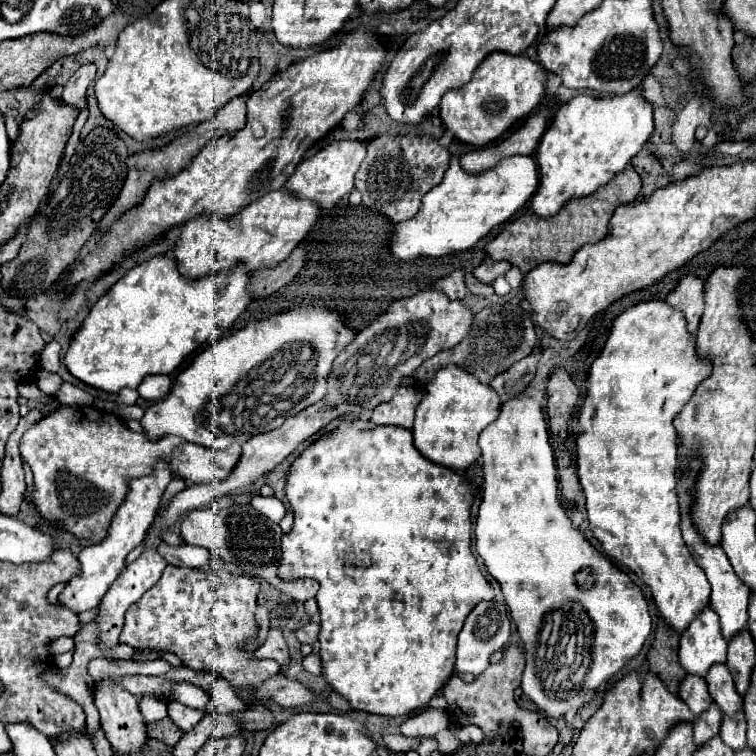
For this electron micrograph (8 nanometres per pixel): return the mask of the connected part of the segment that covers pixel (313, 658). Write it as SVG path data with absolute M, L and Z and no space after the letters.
M312 653L312 655L304 657L304 669L312 675L322 675L322 663L320 663L318 653Z

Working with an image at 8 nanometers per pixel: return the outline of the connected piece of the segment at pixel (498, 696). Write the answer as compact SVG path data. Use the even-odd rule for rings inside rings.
M510 645L504 649L500 663L490 665L482 675L476 675L472 683L464 683L458 677L450 677L450 681L444 687L444 697L448 703L448 711L452 711L456 723L476 725L484 731L486 737L506 735L518 711L518 705L514 701L514 691L520 687L524 663L526 663L524 649L518 645Z

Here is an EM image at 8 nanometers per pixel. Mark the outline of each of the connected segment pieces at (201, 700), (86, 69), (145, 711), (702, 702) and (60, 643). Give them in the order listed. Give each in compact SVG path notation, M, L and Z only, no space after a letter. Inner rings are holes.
M174 683L172 687L174 700L188 707L204 709L210 700L210 697L200 687L190 683Z
M86 63L82 65L64 85L62 91L62 103L76 107L78 111L82 111L86 107L86 87L90 85L90 81L96 77L96 65Z
M144 697L144 701L140 701L140 711L144 715L144 721L156 721L156 719L162 719L162 715L168 715L166 703L148 699L148 697Z
M686 675L682 679L682 687L678 689L678 695L688 705L692 715L700 715L712 703L712 697L708 693L708 685L706 685L704 677L698 677L698 675Z
M60 637L60 639L56 639L56 641L50 645L52 655L60 655L60 653L72 651L72 649L74 649L74 639L70 639L70 637Z

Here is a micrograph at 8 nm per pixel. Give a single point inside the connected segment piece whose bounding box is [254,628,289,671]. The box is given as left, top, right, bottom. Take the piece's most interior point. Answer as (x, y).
(275, 647)

